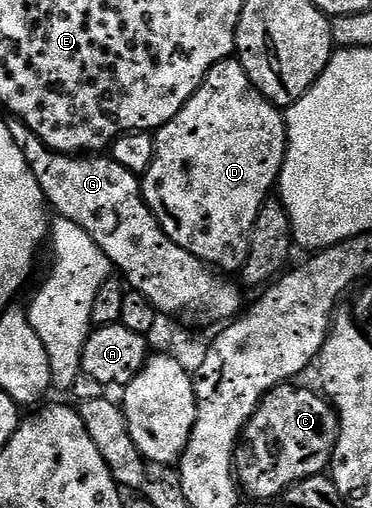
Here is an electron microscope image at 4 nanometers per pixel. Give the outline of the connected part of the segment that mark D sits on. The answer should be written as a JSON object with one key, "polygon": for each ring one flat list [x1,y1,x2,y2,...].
{"polygon":[[229,57,223,59,209,69,208,76,200,83,200,88,190,97,190,101,186,101,186,105,182,105,179,113,165,127,161,127,155,132,154,157,142,176,144,204,152,210,158,225,164,230,166,237,170,237,170,241,174,241,174,245,186,249,186,253,198,257,203,263,208,264,209,267,219,269,221,272,239,272,243,268,248,256,248,238,252,232,252,222,260,206,264,204,265,199,269,198,270,192,277,186,280,167,283,165,285,147,287,145,284,117,285,112,281,108,277,107,275,103,271,103,257,87,253,87,246,69,242,69,239,58]]}

